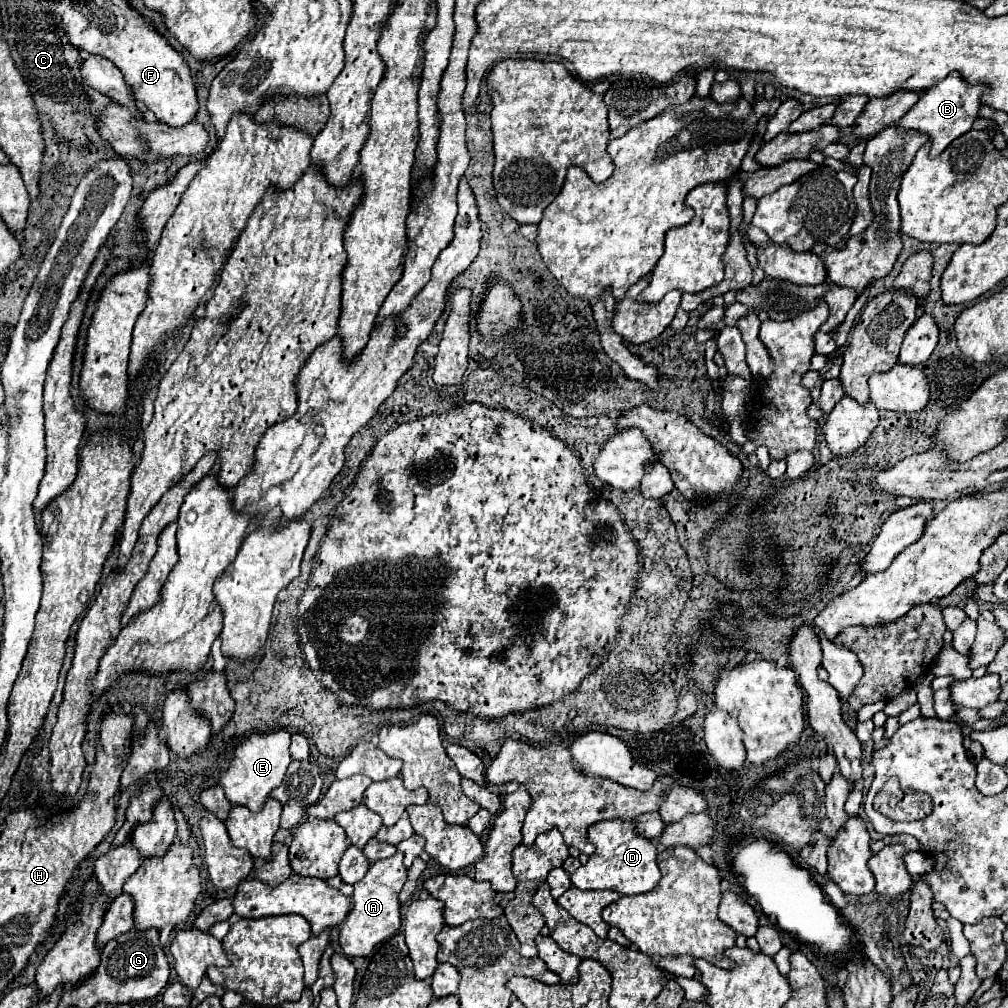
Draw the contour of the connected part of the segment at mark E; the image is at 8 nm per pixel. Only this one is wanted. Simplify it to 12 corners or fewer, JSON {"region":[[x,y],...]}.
{"region":[[290,731],[254,733],[220,777],[228,801],[262,809],[292,761]]}

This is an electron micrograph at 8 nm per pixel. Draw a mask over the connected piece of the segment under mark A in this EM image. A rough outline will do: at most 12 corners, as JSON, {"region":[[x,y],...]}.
{"region":[[402,853],[370,865],[340,929],[346,957],[366,957],[400,929]]}

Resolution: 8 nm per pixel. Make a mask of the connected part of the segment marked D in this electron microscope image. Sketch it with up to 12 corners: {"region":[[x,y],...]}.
{"region":[[598,821],[596,847],[570,875],[578,889],[622,895],[660,881],[658,849],[636,821]]}

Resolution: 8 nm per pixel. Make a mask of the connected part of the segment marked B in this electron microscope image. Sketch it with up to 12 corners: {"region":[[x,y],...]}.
{"region":[[954,71],[898,121],[930,157],[972,129],[986,85]]}

